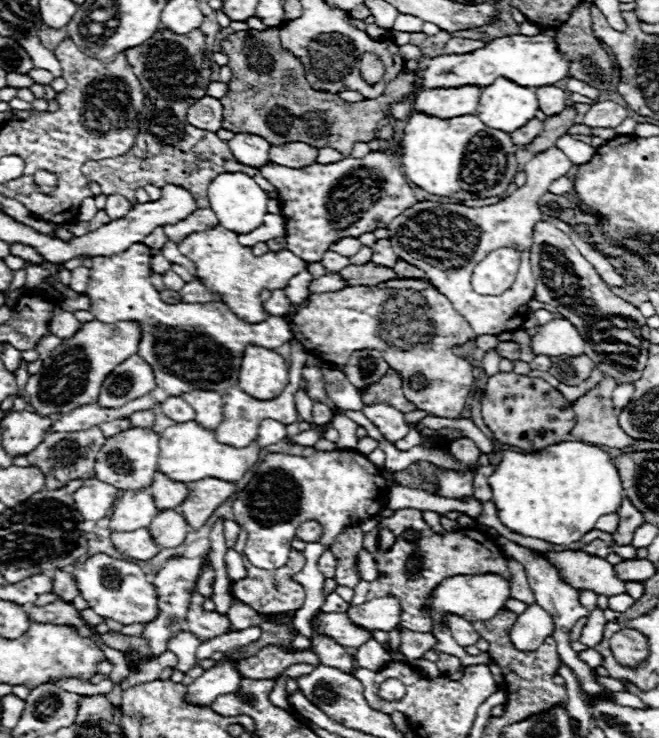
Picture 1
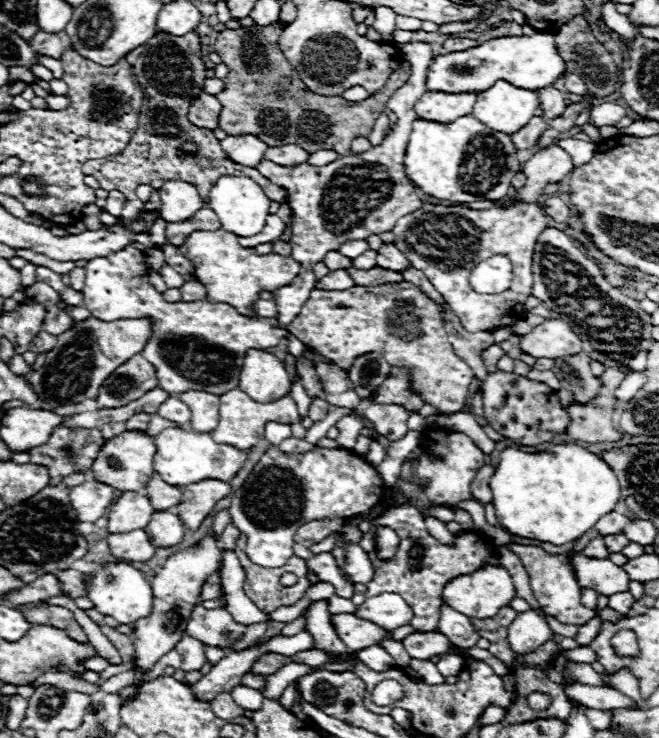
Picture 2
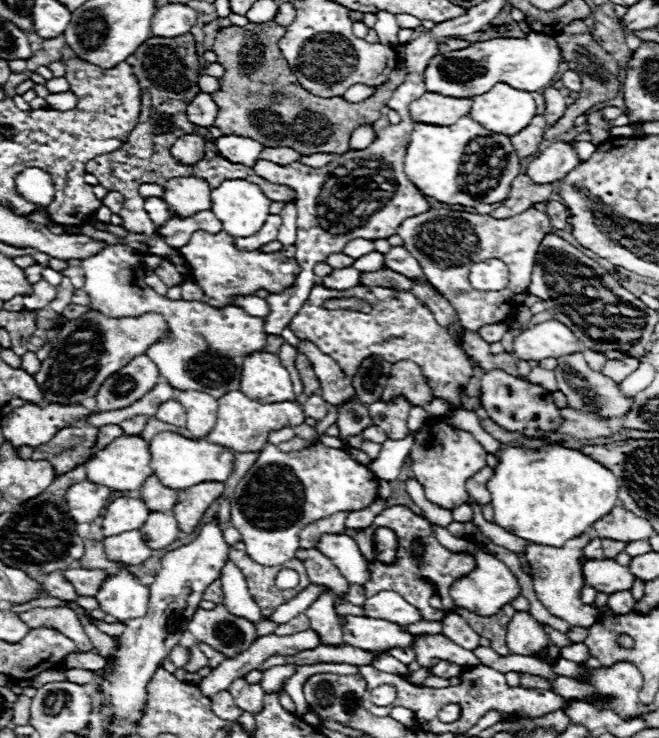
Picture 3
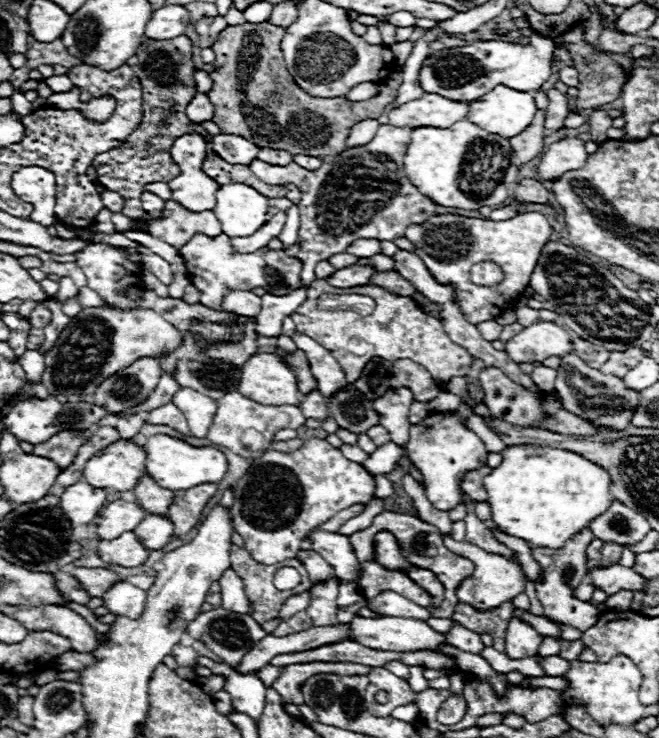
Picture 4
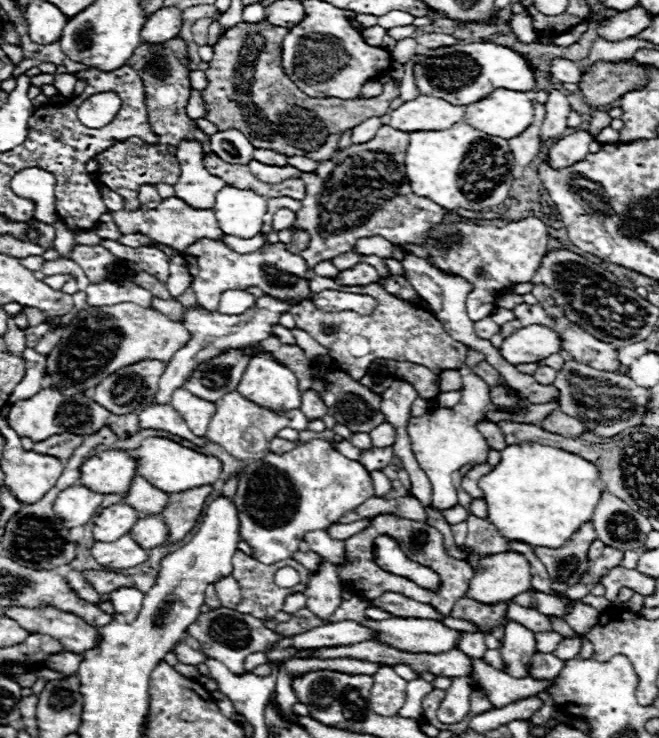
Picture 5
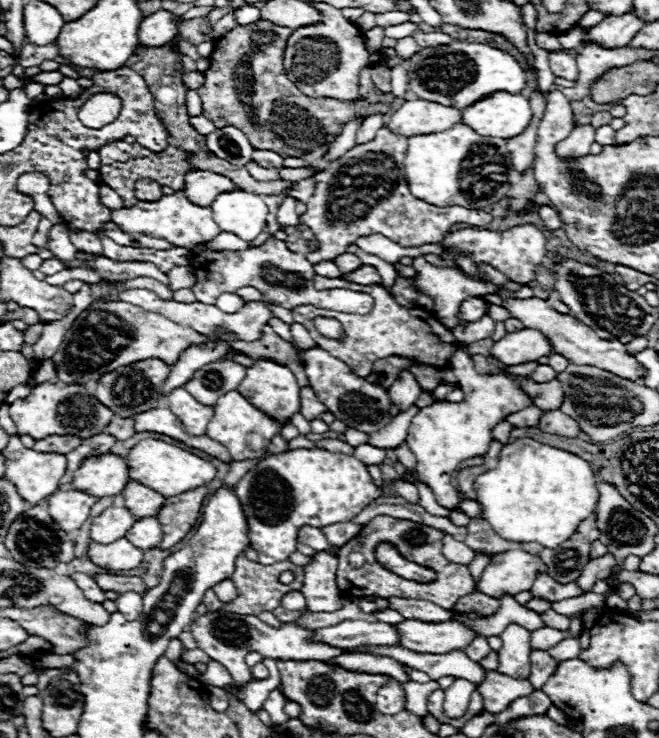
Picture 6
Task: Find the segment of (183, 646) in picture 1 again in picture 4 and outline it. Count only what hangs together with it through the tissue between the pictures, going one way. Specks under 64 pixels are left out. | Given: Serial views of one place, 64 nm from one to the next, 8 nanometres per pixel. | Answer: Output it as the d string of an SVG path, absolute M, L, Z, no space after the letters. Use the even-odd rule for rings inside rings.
M200 656L196 660L196 666L206 666L212 670L212 674L224 674L228 678L224 690L232 696L234 708L238 712L248 714L250 718L254 718L258 722L258 718L264 710L264 702L266 702L266 686L262 684L262 680L258 676L238 674L232 668L228 668L224 662L214 662L206 656Z

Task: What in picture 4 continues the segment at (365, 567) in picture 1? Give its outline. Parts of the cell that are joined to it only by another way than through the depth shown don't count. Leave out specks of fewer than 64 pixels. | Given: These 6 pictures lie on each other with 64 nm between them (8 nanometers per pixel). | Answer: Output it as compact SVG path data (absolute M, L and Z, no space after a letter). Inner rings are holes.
M314 532L312 550L318 552L330 566L334 566L336 576L346 582L360 580L360 562L352 550L348 536L334 532Z

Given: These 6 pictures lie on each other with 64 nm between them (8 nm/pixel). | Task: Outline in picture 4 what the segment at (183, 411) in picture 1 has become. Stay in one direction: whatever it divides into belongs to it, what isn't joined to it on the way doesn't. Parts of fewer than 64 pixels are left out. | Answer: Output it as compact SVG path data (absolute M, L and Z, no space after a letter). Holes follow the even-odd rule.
M168 402L168 404L152 410L152 412L146 412L146 414L142 414L142 416L144 416L144 420L146 420L148 424L166 424L166 426L170 426L170 428L180 430L182 434L188 434L188 432L190 432L182 410L180 410L178 406L174 406L172 402Z

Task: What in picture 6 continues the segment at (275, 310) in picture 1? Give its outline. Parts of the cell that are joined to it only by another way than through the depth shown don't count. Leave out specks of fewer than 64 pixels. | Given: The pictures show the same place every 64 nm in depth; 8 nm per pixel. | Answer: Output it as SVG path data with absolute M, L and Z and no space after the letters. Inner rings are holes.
M224 292L218 296L216 300L216 306L226 312L226 314L234 314L236 310L240 310L242 306L246 306L246 300L240 298L236 292Z

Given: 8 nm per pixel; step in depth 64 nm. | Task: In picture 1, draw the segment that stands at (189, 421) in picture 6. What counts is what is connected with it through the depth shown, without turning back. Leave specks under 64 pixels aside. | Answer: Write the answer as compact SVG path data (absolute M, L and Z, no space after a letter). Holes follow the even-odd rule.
M192 390L182 394L182 398L194 408L196 422L200 422L204 428L216 428L224 414L222 414L222 394L214 390Z

